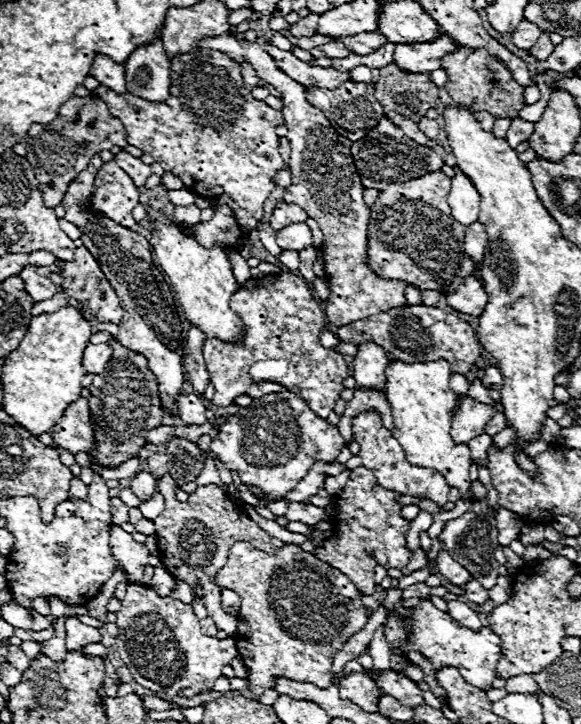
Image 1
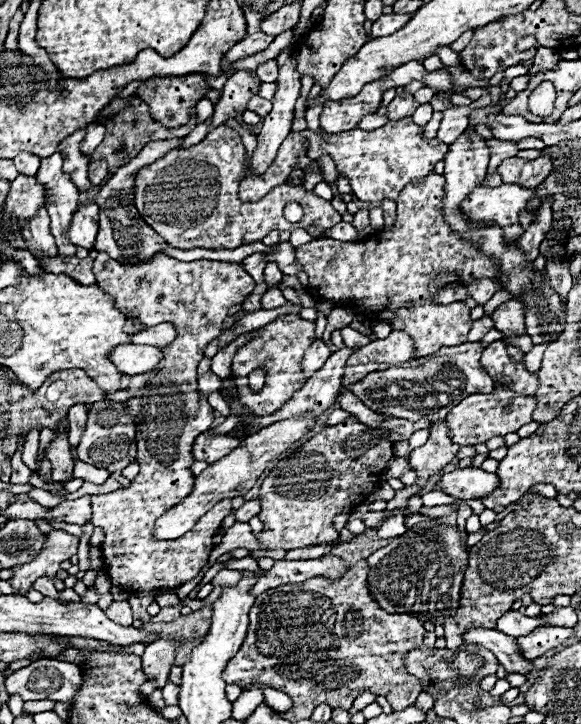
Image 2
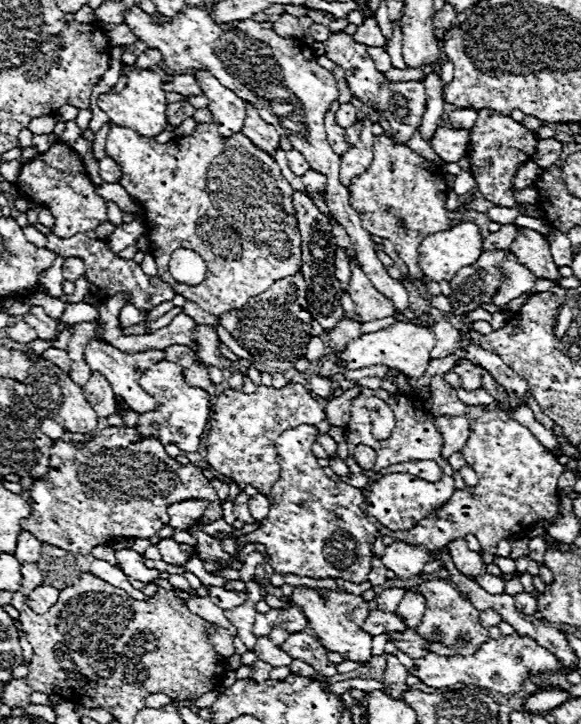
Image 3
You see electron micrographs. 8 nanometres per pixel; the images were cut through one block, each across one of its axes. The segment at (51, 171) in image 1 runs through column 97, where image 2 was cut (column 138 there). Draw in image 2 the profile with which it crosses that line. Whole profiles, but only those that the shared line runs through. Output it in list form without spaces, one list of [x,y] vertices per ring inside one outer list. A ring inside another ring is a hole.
[[[130,96],[126,100],[112,100],[104,110],[100,110],[100,116],[96,116],[98,124],[104,124],[106,128],[106,138],[102,142],[100,148],[96,148],[96,152],[90,156],[90,162],[96,160],[106,160],[110,166],[110,172],[116,172],[120,166],[124,166],[126,162],[130,162],[132,158],[136,158],[136,154],[140,152],[140,148],[144,148],[144,144],[148,144],[150,140],[160,140],[160,138],[172,138],[172,136],[186,136],[194,130],[196,126],[196,112],[192,110],[192,116],[188,118],[188,124],[178,126],[178,128],[164,128],[162,124],[158,124],[156,120],[152,120],[150,116],[150,108],[144,100]]]

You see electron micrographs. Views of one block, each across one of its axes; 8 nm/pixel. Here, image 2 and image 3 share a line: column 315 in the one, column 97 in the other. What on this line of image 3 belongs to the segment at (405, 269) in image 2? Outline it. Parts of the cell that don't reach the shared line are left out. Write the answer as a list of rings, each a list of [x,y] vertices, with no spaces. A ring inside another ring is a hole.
[[[46,234],[48,242],[46,242],[46,248],[56,252],[58,256],[64,256],[64,258],[72,258],[72,256],[78,256],[84,260],[86,264],[86,276],[88,280],[92,282],[90,286],[90,292],[96,296],[96,298],[110,298],[114,296],[116,292],[128,292],[132,296],[132,302],[136,308],[140,310],[152,310],[154,306],[166,302],[166,300],[172,300],[174,298],[174,290],[170,284],[166,284],[160,276],[146,276],[140,268],[140,264],[136,264],[134,260],[124,260],[116,254],[112,254],[112,250],[108,248],[108,244],[104,240],[90,240],[86,238],[84,234],[76,234],[76,236],[70,236],[70,238],[60,238],[56,234]]]

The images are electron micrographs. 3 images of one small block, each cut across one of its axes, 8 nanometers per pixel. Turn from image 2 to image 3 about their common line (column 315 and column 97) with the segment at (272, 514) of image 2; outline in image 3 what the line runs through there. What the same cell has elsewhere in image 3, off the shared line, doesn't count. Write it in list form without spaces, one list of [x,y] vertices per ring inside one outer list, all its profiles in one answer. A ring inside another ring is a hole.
[[[104,428],[94,436],[90,442],[82,446],[74,446],[72,442],[62,442],[56,440],[52,446],[50,454],[50,470],[48,476],[42,480],[34,480],[34,486],[30,488],[30,504],[32,504],[32,516],[28,520],[20,520],[22,530],[32,532],[40,542],[74,552],[74,554],[90,554],[90,550],[98,544],[110,544],[118,536],[126,538],[152,538],[162,526],[168,524],[168,514],[166,508],[174,504],[176,500],[186,500],[186,498],[204,498],[210,502],[206,516],[196,521],[189,532],[196,538],[198,544],[195,546],[196,555],[204,560],[204,570],[216,570],[218,566],[210,562],[210,558],[220,558],[228,560],[230,554],[226,554],[220,546],[218,540],[212,536],[201,532],[200,526],[209,524],[222,518],[222,508],[220,500],[216,496],[216,490],[210,486],[208,478],[202,476],[202,470],[194,464],[182,466],[174,458],[170,458],[156,438],[142,438],[134,428]]]

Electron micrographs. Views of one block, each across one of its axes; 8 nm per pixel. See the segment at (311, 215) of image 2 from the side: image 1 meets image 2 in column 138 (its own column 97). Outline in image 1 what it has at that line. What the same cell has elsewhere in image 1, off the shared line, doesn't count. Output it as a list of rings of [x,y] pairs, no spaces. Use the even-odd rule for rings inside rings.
[[[114,160],[104,162],[96,172],[92,190],[92,208],[120,224],[138,204],[138,188]]]

